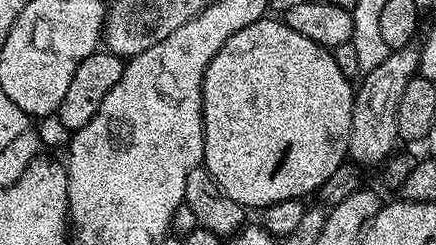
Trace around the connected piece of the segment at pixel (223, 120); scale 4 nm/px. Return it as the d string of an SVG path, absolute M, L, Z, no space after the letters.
M271 16L257 19L253 24L241 28L237 36L229 36L225 40L225 48L213 56L209 68L203 77L203 135L205 136L205 148L203 149L202 165L217 180L217 184L225 192L225 196L237 200L245 208L259 206L266 208L269 204L277 204L277 200L289 200L290 198L306 199L307 194L314 195L323 187L325 180L341 168L341 164L348 161L348 148L350 138L350 121L353 118L353 104L355 95L353 93L352 79L346 78L337 68L337 60L334 53L328 47L317 44L301 32L293 32L293 28L287 26L286 21L274 22Z

